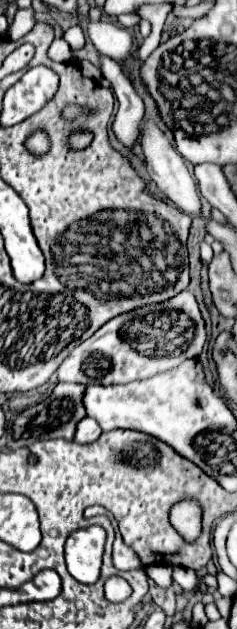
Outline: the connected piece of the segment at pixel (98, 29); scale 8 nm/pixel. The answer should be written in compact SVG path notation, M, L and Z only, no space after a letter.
M88 19L88 35L102 55L114 61L126 61L132 57L132 35L124 27Z

